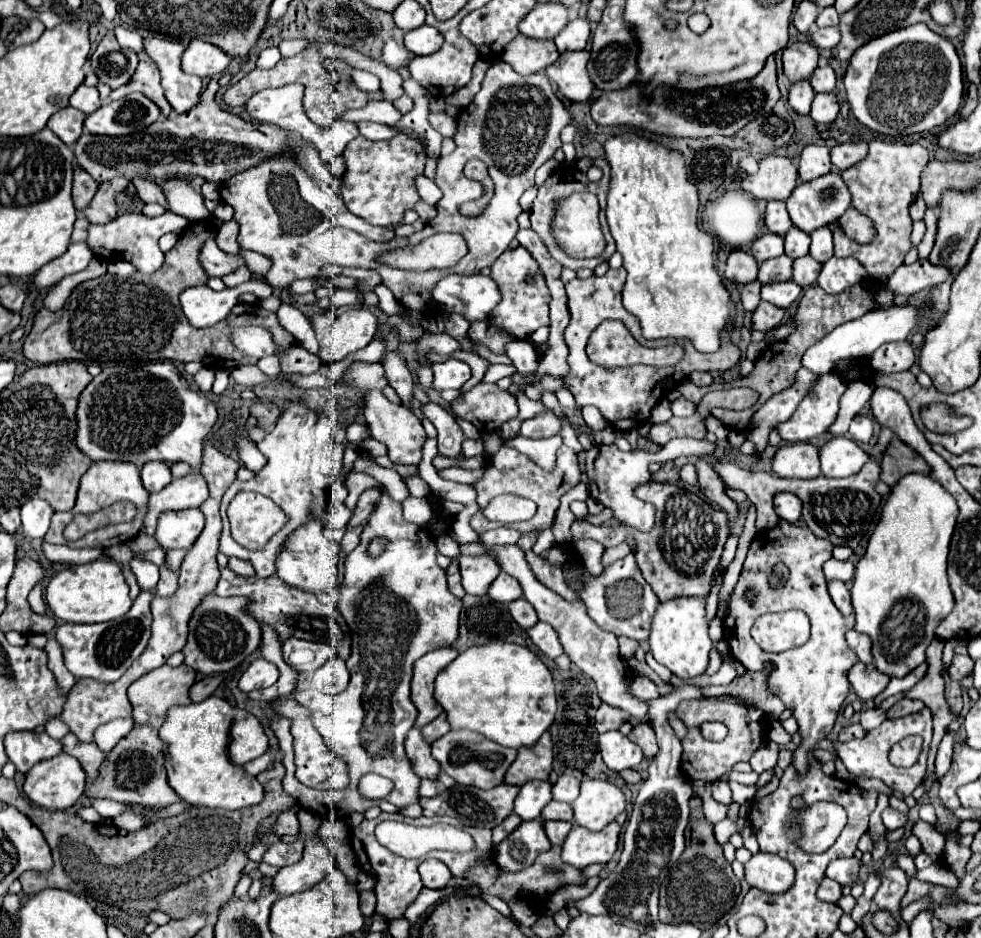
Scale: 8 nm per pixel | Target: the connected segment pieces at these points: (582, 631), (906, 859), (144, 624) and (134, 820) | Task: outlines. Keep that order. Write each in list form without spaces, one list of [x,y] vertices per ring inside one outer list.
[[[477,538],[477,542],[487,552],[491,552],[495,556],[495,560],[497,560],[497,564],[503,572],[507,572],[507,574],[511,574],[513,578],[519,580],[519,584],[523,588],[523,598],[535,608],[541,622],[547,622],[549,626],[553,626],[553,630],[559,634],[559,642],[561,642],[565,654],[571,658],[571,662],[581,672],[585,672],[595,682],[595,686],[599,690],[599,698],[605,704],[611,704],[615,708],[621,708],[621,710],[629,712],[637,720],[645,720],[647,706],[641,700],[631,698],[627,694],[629,682],[623,678],[623,664],[621,664],[621,658],[619,658],[617,636],[611,634],[611,632],[601,630],[595,622],[591,622],[591,618],[587,614],[587,608],[583,606],[583,602],[579,602],[579,598],[575,602],[567,602],[565,598],[559,598],[559,594],[555,594],[547,586],[539,584],[537,578],[531,574],[531,568],[527,566],[525,552],[519,546],[487,546],[481,538]]]
[[[897,854],[895,856],[895,862],[897,862],[897,866],[901,866],[905,872],[907,872],[907,876],[909,878],[913,878],[915,876],[915,872],[917,872],[917,868],[915,868],[915,862],[913,862],[913,858],[909,856],[909,854]]]
[[[139,594],[133,602],[131,610],[111,622],[103,624],[63,624],[55,632],[55,640],[63,652],[63,662],[67,670],[75,678],[95,678],[101,682],[115,682],[125,674],[125,670],[143,654],[149,642],[149,626],[151,626],[151,612],[149,604],[153,594]]]
[[[123,814],[115,818],[115,826],[123,828],[123,830],[139,830],[143,826],[147,826],[147,822],[135,814]]]

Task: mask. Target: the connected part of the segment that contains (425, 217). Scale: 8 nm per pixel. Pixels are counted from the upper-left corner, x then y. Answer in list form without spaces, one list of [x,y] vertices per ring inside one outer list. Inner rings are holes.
[[[422,201],[418,202],[415,205],[414,211],[419,215],[419,218],[425,223],[431,221],[437,215],[437,210],[435,206],[428,205]]]

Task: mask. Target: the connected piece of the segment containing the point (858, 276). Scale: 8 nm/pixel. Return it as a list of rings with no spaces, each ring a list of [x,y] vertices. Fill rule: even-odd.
[[[829,258],[819,274],[817,284],[827,292],[827,294],[841,294],[855,284],[863,282],[867,278],[867,270],[859,264],[855,258]]]

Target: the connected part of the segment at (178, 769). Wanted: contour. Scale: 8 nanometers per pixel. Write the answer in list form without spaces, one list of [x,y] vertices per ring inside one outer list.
[[[219,696],[175,706],[159,730],[165,750],[165,768],[171,788],[193,806],[239,810],[263,800],[263,786],[243,770],[243,764],[265,754],[269,744],[261,722],[247,710],[231,706]]]

